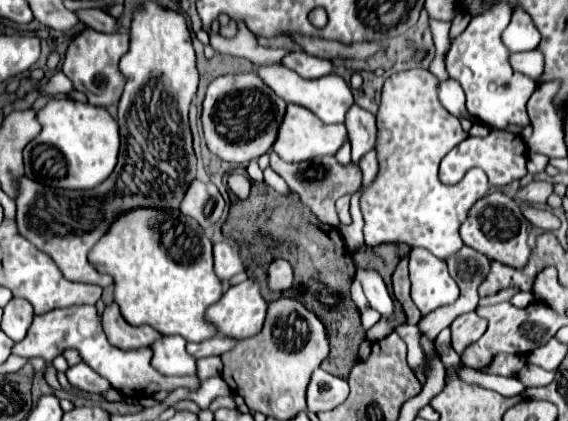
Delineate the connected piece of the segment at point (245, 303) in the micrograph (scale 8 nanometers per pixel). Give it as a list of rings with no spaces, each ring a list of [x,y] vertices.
[[[248,278],[226,290],[224,296],[208,308],[206,316],[222,336],[244,340],[260,332],[266,312],[268,302],[260,294],[260,282]]]

